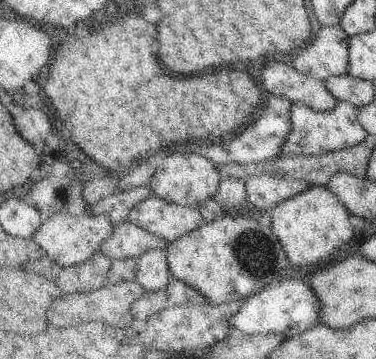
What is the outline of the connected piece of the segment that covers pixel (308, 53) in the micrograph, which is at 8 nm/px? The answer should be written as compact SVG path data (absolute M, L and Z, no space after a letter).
M340 25L323 26L309 45L294 56L293 64L301 73L307 73L322 81L331 77L345 75L350 70L350 37Z

